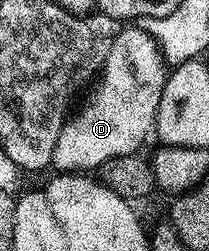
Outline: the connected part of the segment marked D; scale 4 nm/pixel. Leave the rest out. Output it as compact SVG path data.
M129 24L126 26L129 26L126 28L126 30L125 27L118 29L117 35L115 36L115 40L111 44L111 52L107 52L107 60L105 61L105 65L102 66L101 73L95 82L95 85L97 85L97 87L95 87L94 90L90 92L89 99L87 99L86 102L82 104L81 111L79 111L77 115L75 115L76 113L74 113L72 116L66 117L65 123L63 124L63 128L59 132L59 140L55 140L55 152L53 153L52 165L54 167L58 166L58 171L96 171L107 160L111 160L115 156L127 156L128 154L138 153L138 151L142 149L140 146L148 140L149 134L151 138L151 135L154 133L157 124L157 113L159 112L159 100L163 96L163 88L165 87L165 79L167 77L167 59L162 53L161 47L158 45L158 39L154 37L154 35L151 36L148 34L147 31L140 30L140 28L137 27L140 25L137 24Z

